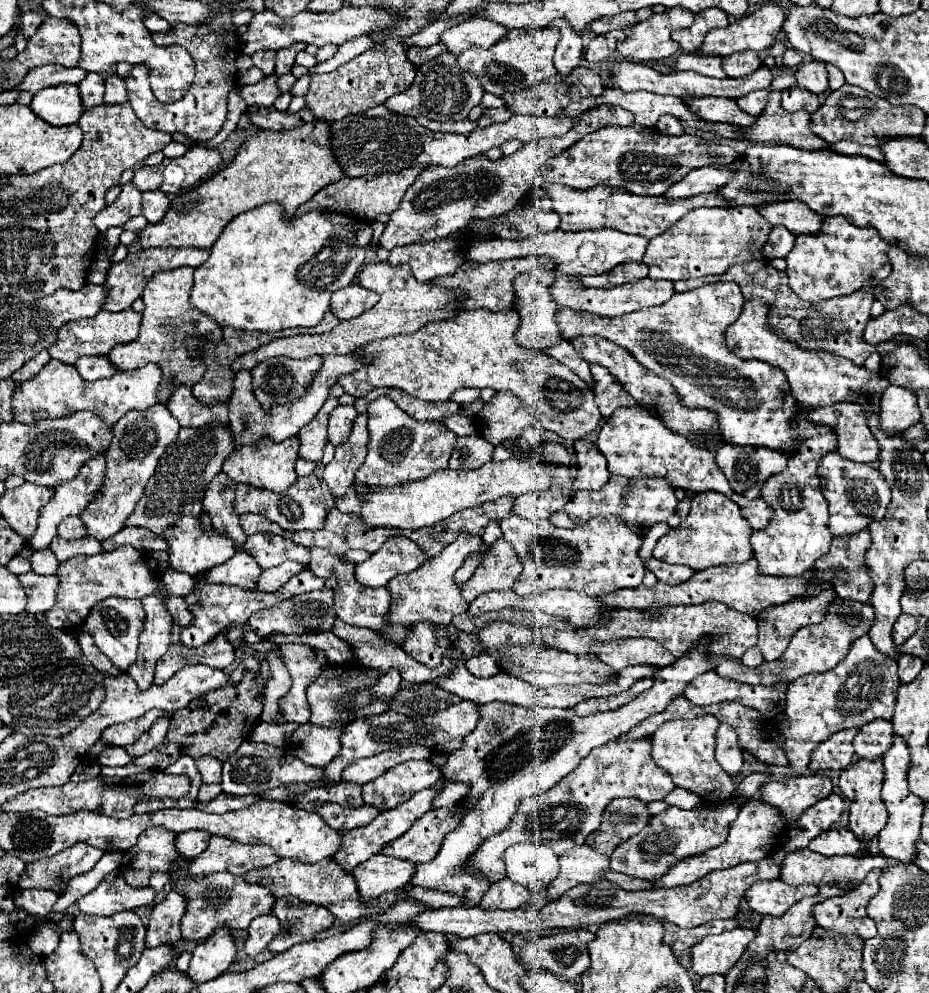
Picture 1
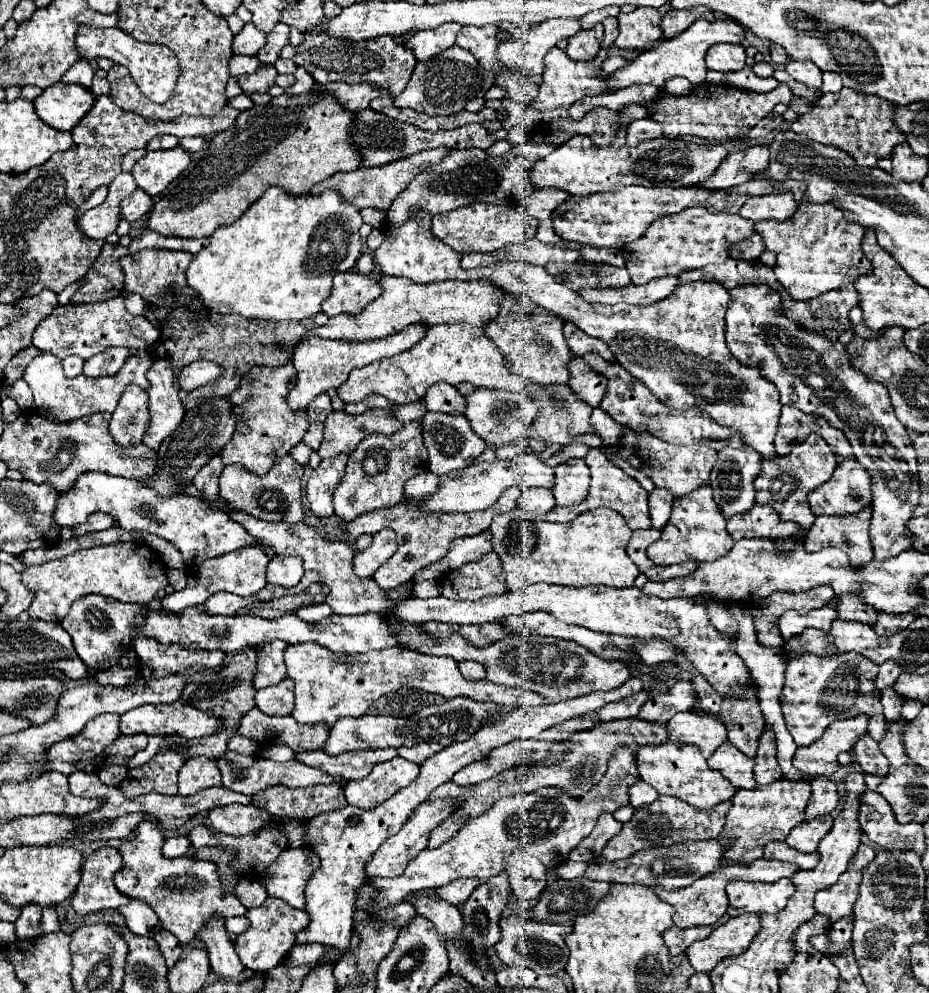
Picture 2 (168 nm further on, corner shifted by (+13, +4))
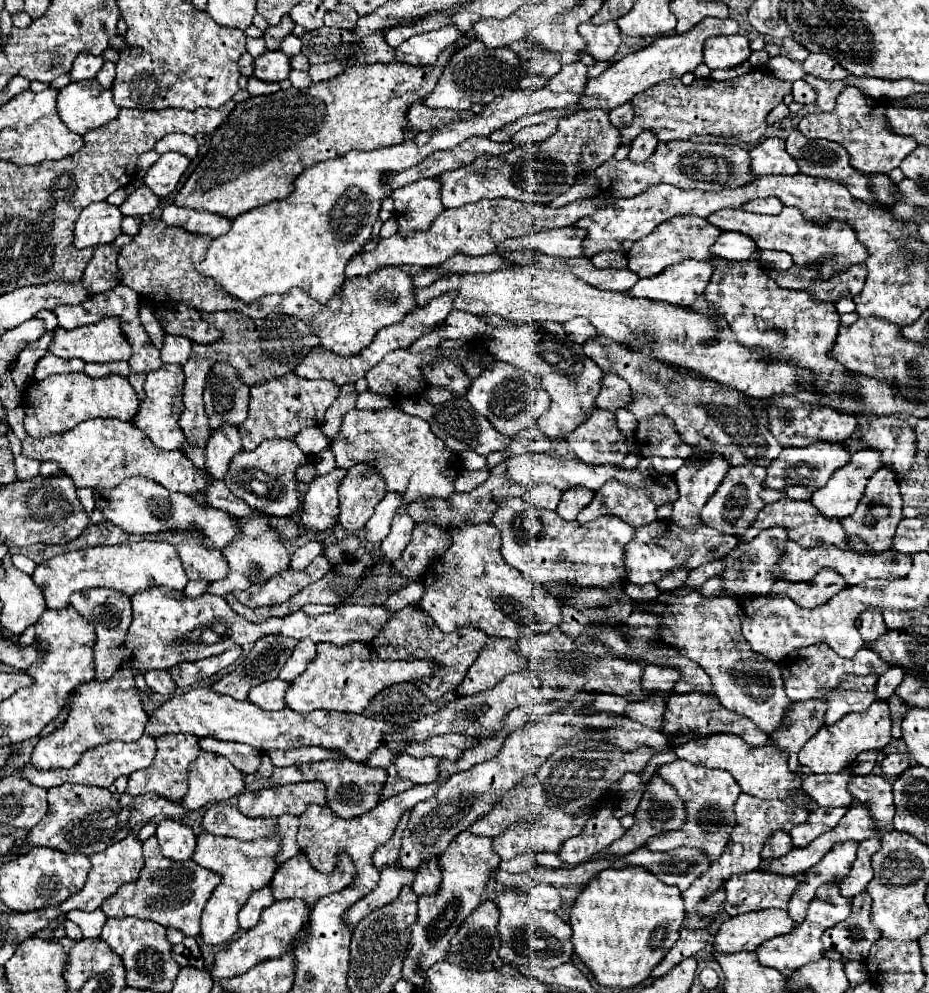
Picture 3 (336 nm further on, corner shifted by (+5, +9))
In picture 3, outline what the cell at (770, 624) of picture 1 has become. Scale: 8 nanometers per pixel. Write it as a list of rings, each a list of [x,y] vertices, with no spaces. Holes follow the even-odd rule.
[[[824,570],[824,572],[828,572],[828,582],[822,582],[822,578],[813,578],[806,582],[779,580],[773,584],[771,592],[788,594],[802,608],[814,608],[826,604],[838,590],[846,588],[846,580],[838,576],[838,572],[834,570]]]

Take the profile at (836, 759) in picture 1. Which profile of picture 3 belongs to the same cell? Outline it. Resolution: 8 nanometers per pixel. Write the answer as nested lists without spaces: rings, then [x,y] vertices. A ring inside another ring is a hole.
[[[874,702],[868,710],[864,710],[862,714],[846,714],[842,720],[838,720],[832,726],[822,726],[814,738],[810,738],[802,750],[798,752],[798,760],[802,766],[812,768],[816,774],[824,774],[824,772],[840,772],[848,766],[852,766],[852,762],[856,760],[856,756],[860,752],[866,750],[882,750],[890,740],[890,708],[888,702]]]

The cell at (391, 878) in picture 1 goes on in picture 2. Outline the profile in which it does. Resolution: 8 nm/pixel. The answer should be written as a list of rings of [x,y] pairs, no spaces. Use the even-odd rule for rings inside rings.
[[[438,799],[438,801],[434,801],[434,803],[422,803],[422,805],[418,805],[418,807],[414,809],[414,813],[408,817],[406,825],[404,825],[396,835],[388,837],[388,839],[380,845],[380,849],[370,857],[370,861],[368,861],[366,867],[364,867],[366,879],[372,881],[372,879],[376,879],[376,877],[398,877],[398,875],[402,875],[404,869],[408,867],[408,863],[410,863],[420,851],[426,849],[428,833],[430,833],[442,819],[446,819],[446,817],[452,813],[452,809],[454,809],[454,807],[452,807],[448,801],[442,801],[442,799]]]

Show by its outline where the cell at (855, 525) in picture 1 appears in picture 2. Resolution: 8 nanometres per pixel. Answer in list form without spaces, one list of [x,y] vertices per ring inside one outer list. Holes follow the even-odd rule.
[[[842,459],[834,475],[808,495],[814,515],[852,515],[872,503],[868,471],[856,459]]]

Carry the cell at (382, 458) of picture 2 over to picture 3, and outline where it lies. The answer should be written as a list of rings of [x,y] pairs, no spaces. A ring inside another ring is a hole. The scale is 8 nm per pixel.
[[[368,464],[352,466],[340,484],[340,516],[342,524],[350,532],[358,532],[372,518],[376,504],[386,496],[386,482],[378,478],[376,470]]]

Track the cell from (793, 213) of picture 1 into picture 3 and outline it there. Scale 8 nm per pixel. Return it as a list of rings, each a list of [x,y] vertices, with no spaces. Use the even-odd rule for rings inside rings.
[[[758,198],[754,202],[746,202],[742,210],[746,212],[756,212],[756,214],[780,214],[784,204],[778,198]]]

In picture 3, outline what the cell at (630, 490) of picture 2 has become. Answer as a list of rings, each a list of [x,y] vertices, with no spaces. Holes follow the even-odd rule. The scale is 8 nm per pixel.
[[[608,482],[578,514],[578,522],[590,522],[604,514],[614,514],[626,524],[640,528],[656,520],[656,506],[650,502],[650,496],[644,490],[626,488],[618,482]]]

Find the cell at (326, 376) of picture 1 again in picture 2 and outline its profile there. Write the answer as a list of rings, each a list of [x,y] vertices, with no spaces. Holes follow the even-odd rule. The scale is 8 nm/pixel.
[[[410,325],[404,331],[378,339],[378,341],[368,341],[368,343],[342,343],[342,341],[330,341],[330,339],[320,339],[320,337],[310,337],[306,343],[300,343],[294,349],[294,367],[298,371],[298,381],[294,385],[294,389],[288,393],[286,401],[290,403],[292,411],[306,411],[308,403],[318,395],[318,393],[326,393],[332,387],[338,387],[346,381],[348,373],[356,367],[364,367],[370,365],[372,361],[384,359],[384,357],[392,357],[398,355],[400,351],[410,349],[416,341],[420,341],[426,333],[424,325]]]

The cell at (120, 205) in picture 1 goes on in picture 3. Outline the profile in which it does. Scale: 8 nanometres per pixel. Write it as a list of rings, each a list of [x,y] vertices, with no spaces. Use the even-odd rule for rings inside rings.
[[[108,202],[86,206],[76,220],[74,246],[92,248],[98,244],[110,244],[120,234],[122,218],[122,212]]]

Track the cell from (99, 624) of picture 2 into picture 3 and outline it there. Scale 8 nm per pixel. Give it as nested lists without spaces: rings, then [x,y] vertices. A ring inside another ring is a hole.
[[[90,588],[90,590],[82,590],[82,592],[74,592],[70,598],[70,604],[88,620],[96,626],[96,646],[94,646],[94,664],[96,664],[96,680],[104,682],[110,678],[110,674],[114,674],[118,670],[118,666],[122,664],[124,658],[124,638],[126,632],[132,624],[132,606],[130,606],[130,598],[126,598],[124,594],[116,592],[116,590],[108,590],[108,588]]]

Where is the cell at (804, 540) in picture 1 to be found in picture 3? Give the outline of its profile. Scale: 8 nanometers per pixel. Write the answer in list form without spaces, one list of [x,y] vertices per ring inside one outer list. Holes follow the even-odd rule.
[[[816,442],[806,447],[785,447],[780,456],[768,466],[768,476],[764,480],[766,488],[782,490],[788,498],[796,500],[810,500],[812,492],[822,488],[834,470],[846,466],[850,462],[850,452],[844,446],[830,444],[830,442]]]

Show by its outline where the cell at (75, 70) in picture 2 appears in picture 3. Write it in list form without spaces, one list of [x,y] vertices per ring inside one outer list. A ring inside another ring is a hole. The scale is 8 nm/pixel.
[[[78,54],[78,58],[74,60],[74,66],[70,70],[72,80],[88,80],[88,78],[96,78],[98,70],[102,68],[104,58],[102,56],[94,56],[94,54]]]

